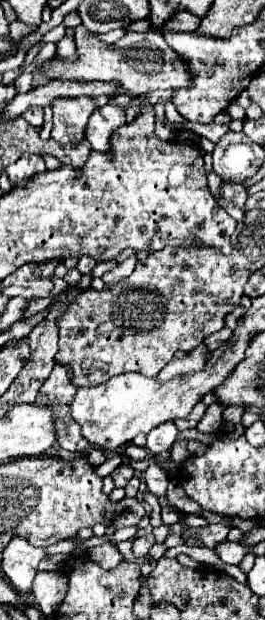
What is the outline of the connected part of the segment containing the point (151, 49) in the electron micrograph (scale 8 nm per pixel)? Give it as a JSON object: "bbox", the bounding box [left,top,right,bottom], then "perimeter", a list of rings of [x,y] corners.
{"bbox":[41,25,191,97],"perimeter":[[[83,25],[75,27],[75,45],[77,45],[77,61],[73,63],[67,63],[63,57],[55,55],[53,59],[49,59],[47,63],[41,65],[41,73],[49,79],[71,79],[71,81],[81,81],[81,83],[89,83],[89,81],[119,81],[125,89],[127,95],[131,97],[139,97],[141,93],[147,93],[147,91],[155,91],[155,89],[181,89],[181,87],[187,87],[191,83],[191,75],[185,67],[185,63],[173,53],[173,49],[165,43],[163,35],[157,33],[157,31],[147,31],[147,33],[125,33],[123,39],[119,39],[117,43],[113,45],[107,45],[107,43],[101,43],[97,37],[93,37]]]}

